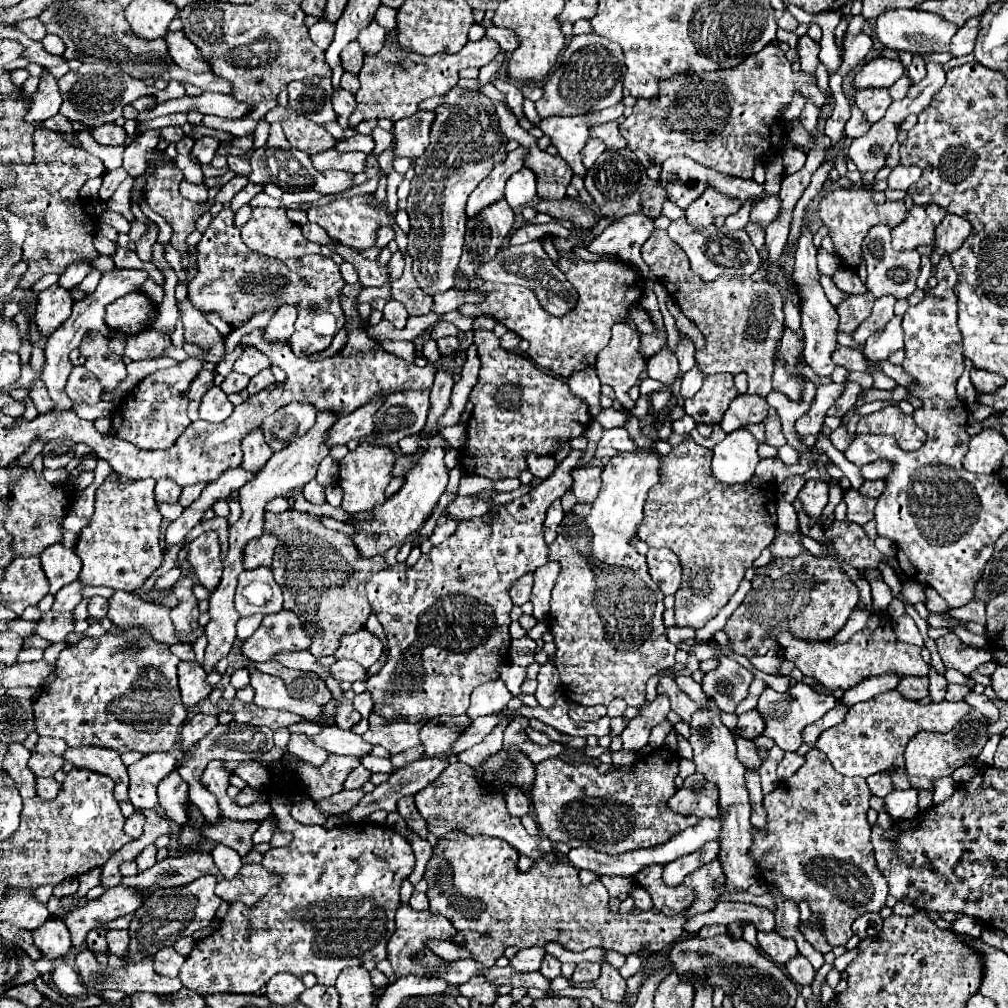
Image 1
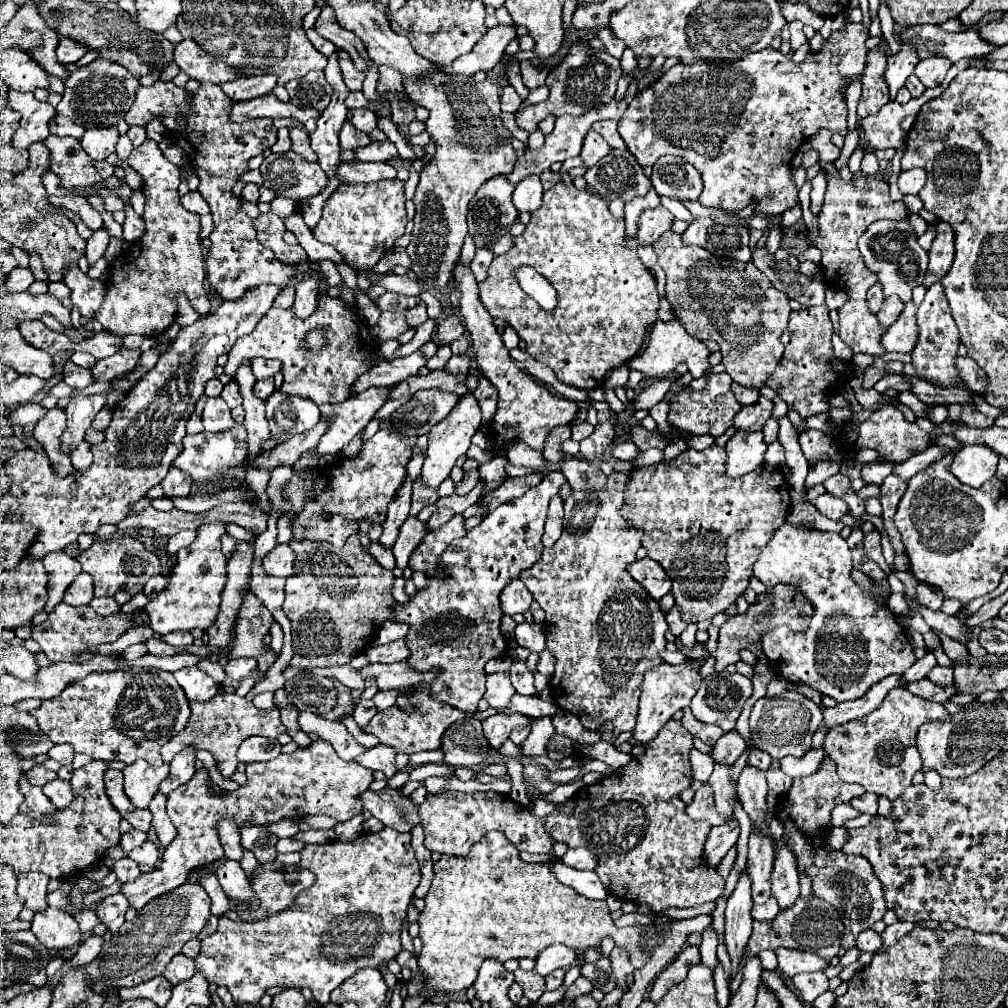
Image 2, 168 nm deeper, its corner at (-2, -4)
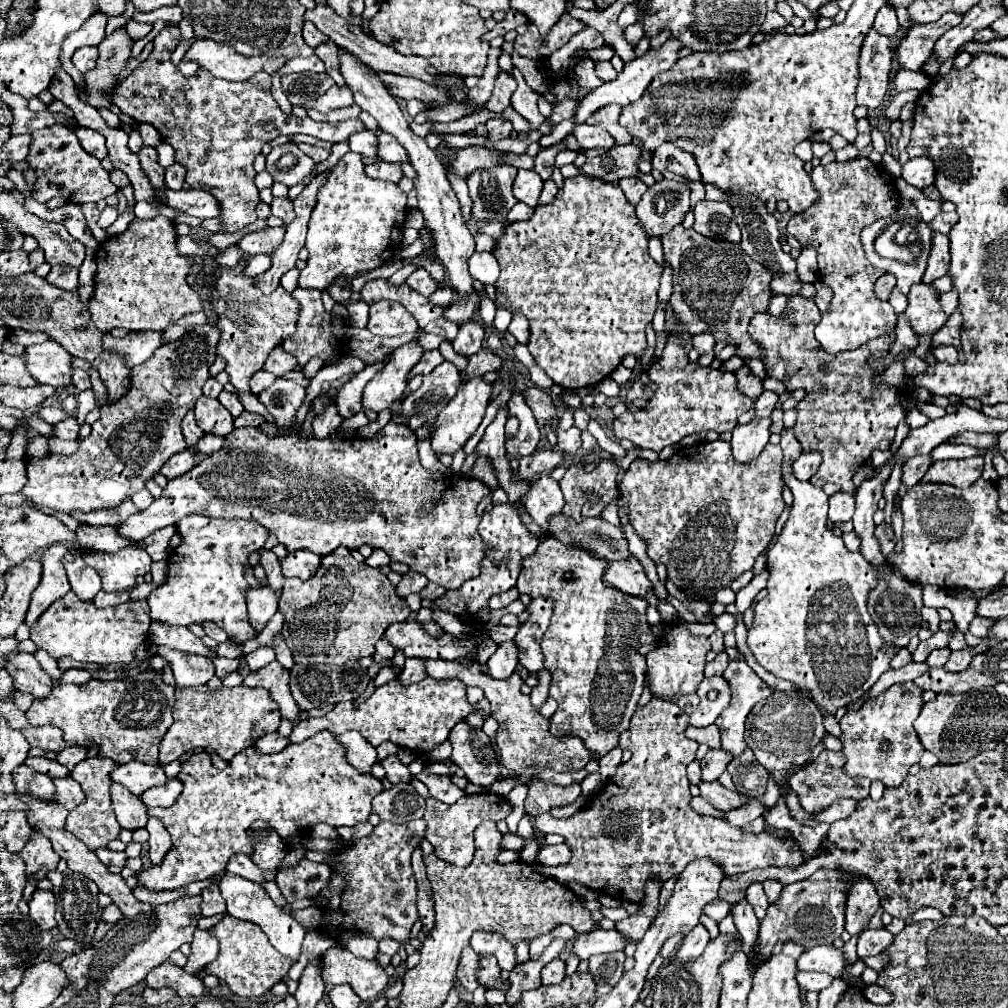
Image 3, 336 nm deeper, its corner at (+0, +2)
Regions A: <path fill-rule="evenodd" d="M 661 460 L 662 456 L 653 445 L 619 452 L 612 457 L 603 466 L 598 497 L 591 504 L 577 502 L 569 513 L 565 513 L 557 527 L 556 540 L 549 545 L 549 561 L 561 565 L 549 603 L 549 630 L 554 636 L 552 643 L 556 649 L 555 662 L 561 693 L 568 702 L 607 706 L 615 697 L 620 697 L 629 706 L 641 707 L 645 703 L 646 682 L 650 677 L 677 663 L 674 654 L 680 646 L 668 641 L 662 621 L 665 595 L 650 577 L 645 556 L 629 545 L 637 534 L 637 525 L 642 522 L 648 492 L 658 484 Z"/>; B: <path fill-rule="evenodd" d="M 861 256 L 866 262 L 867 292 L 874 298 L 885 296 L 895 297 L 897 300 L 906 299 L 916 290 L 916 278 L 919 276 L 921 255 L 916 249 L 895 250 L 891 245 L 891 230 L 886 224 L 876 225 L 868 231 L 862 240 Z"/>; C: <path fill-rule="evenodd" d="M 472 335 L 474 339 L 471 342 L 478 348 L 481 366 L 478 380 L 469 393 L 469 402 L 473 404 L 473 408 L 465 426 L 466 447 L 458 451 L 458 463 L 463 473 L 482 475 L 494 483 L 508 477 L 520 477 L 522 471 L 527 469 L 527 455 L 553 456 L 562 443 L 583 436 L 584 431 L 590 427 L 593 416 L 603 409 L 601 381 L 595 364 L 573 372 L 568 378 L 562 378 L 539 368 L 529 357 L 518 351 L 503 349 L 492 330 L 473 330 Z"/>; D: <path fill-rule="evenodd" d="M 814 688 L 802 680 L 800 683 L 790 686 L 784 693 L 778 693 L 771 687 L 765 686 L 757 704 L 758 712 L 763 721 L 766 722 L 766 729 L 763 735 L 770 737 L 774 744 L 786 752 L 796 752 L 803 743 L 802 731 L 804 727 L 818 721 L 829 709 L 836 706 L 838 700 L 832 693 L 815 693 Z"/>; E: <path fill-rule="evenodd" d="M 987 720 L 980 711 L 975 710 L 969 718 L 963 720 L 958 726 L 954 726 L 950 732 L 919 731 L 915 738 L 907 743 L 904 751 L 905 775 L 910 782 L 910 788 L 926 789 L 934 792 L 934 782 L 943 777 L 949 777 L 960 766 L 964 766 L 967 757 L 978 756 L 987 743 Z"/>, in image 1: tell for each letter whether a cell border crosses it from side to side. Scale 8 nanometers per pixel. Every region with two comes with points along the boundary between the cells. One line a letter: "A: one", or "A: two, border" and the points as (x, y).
A: one
B: one
C: two, border (567, 378), (567, 387), (587, 403), (588, 410), (593, 415)
D: one
E: one

